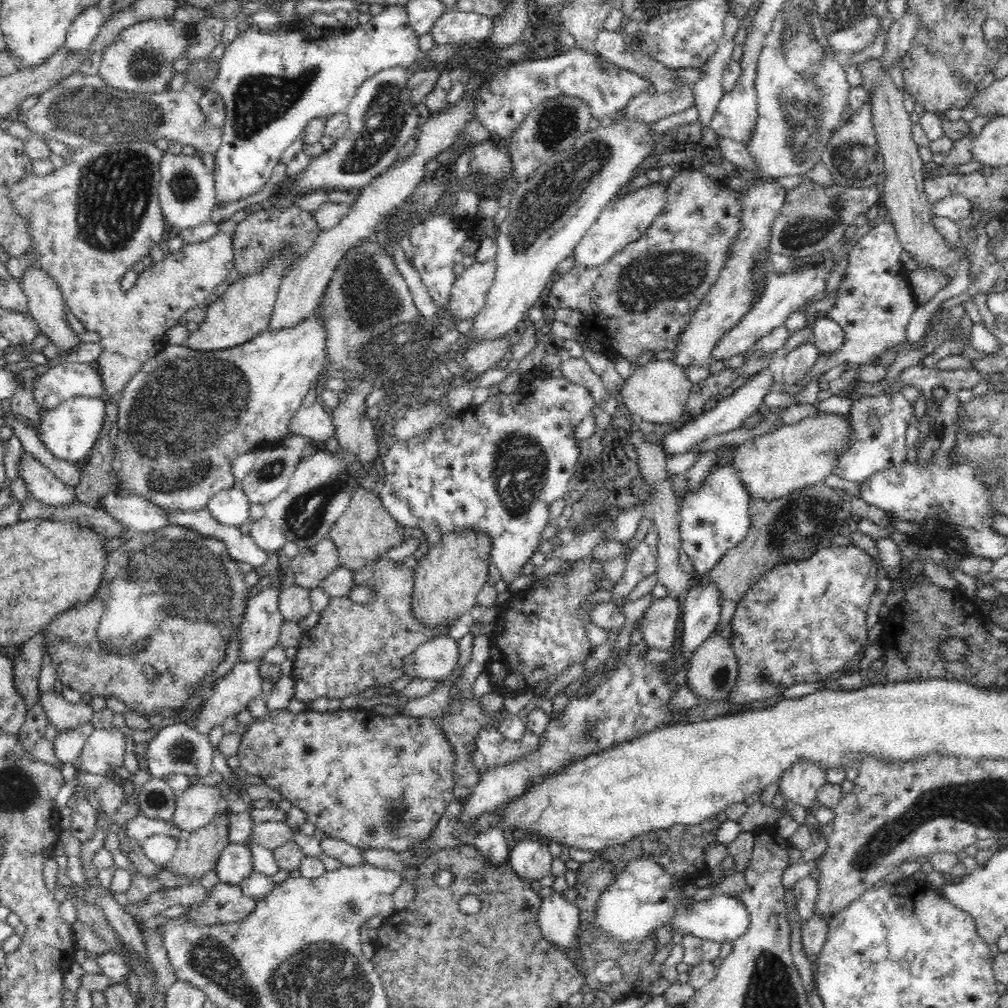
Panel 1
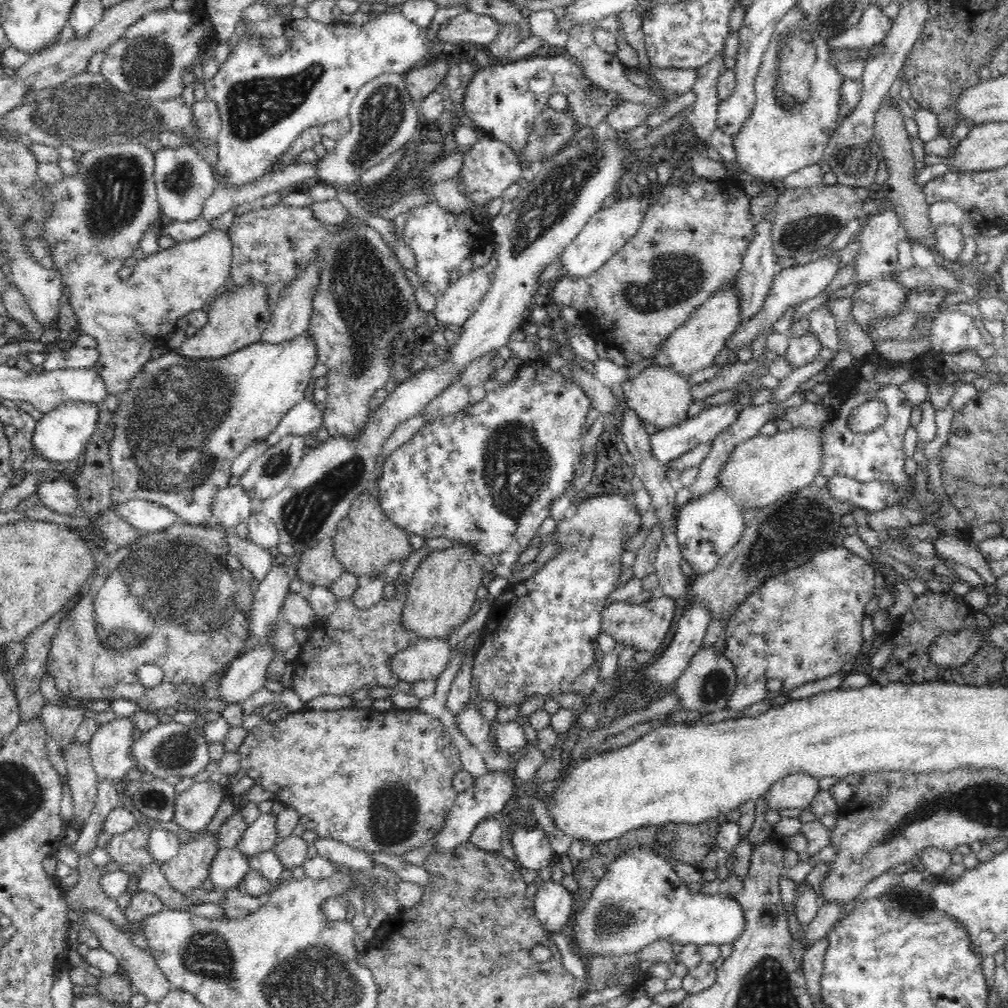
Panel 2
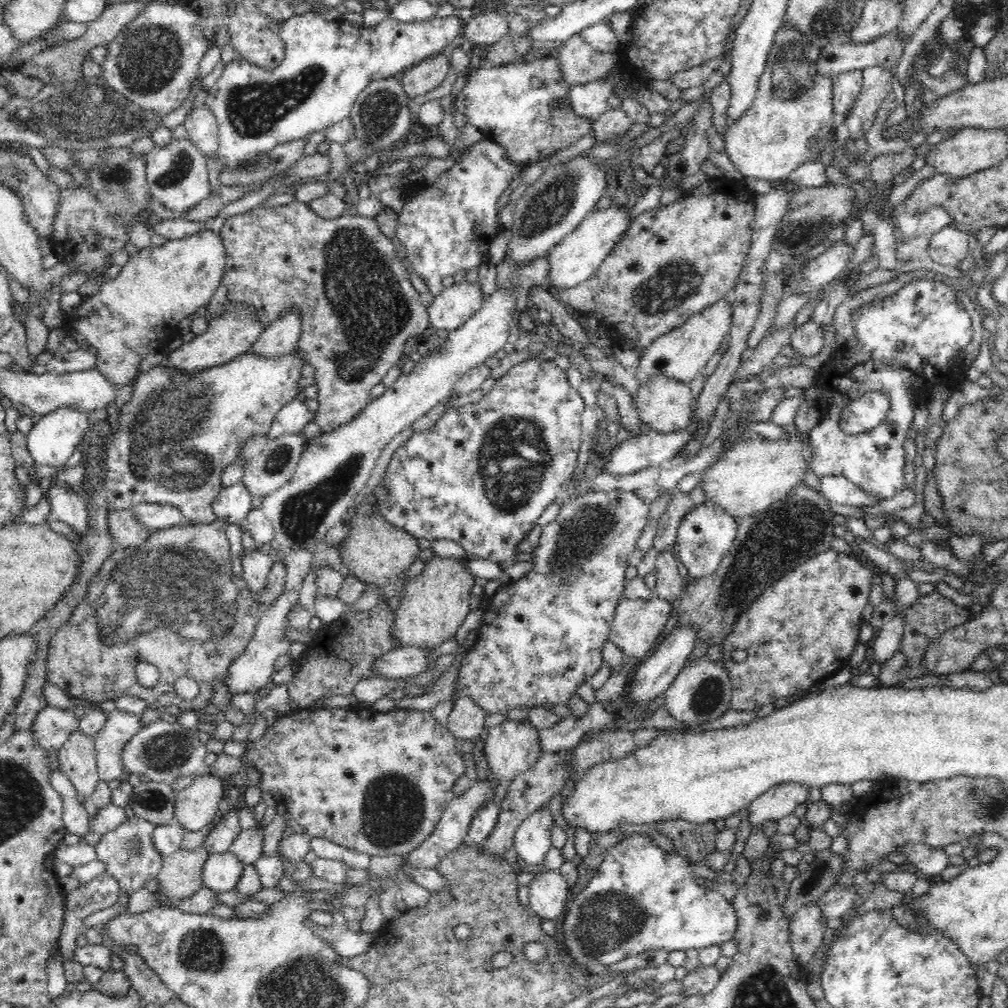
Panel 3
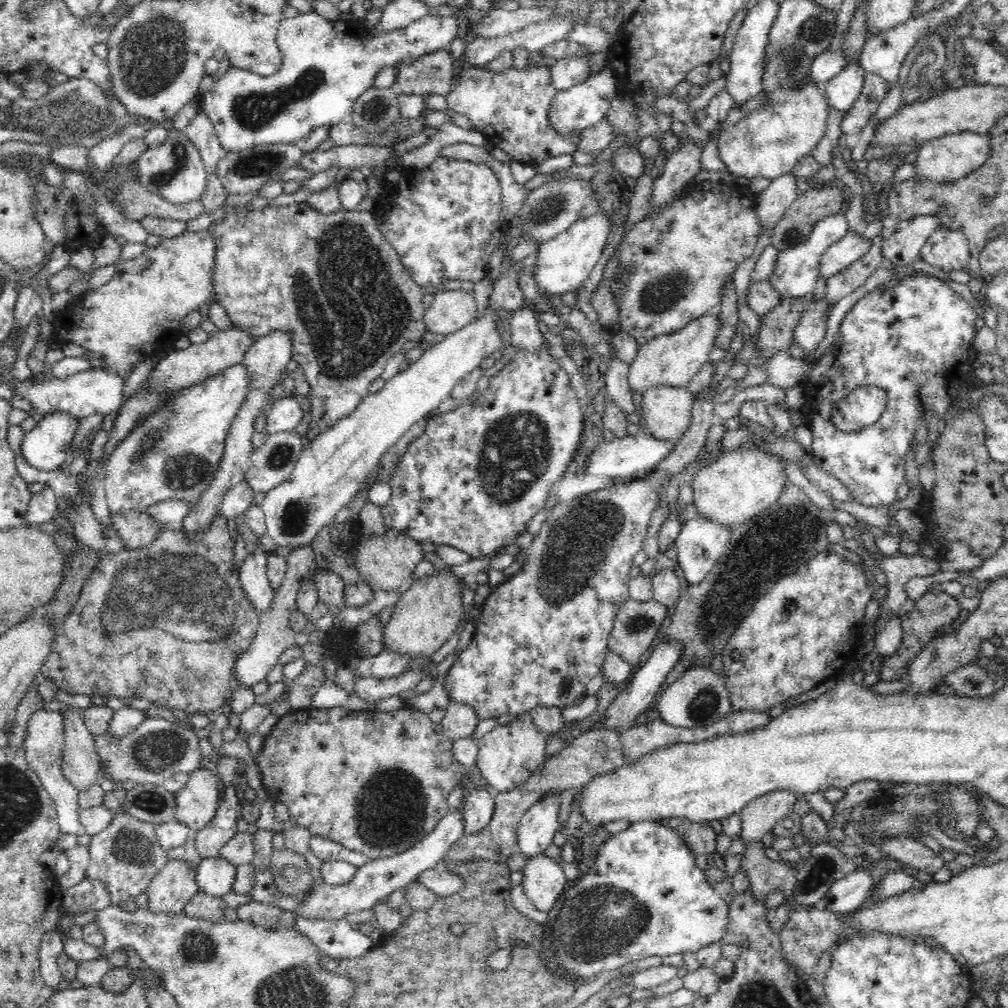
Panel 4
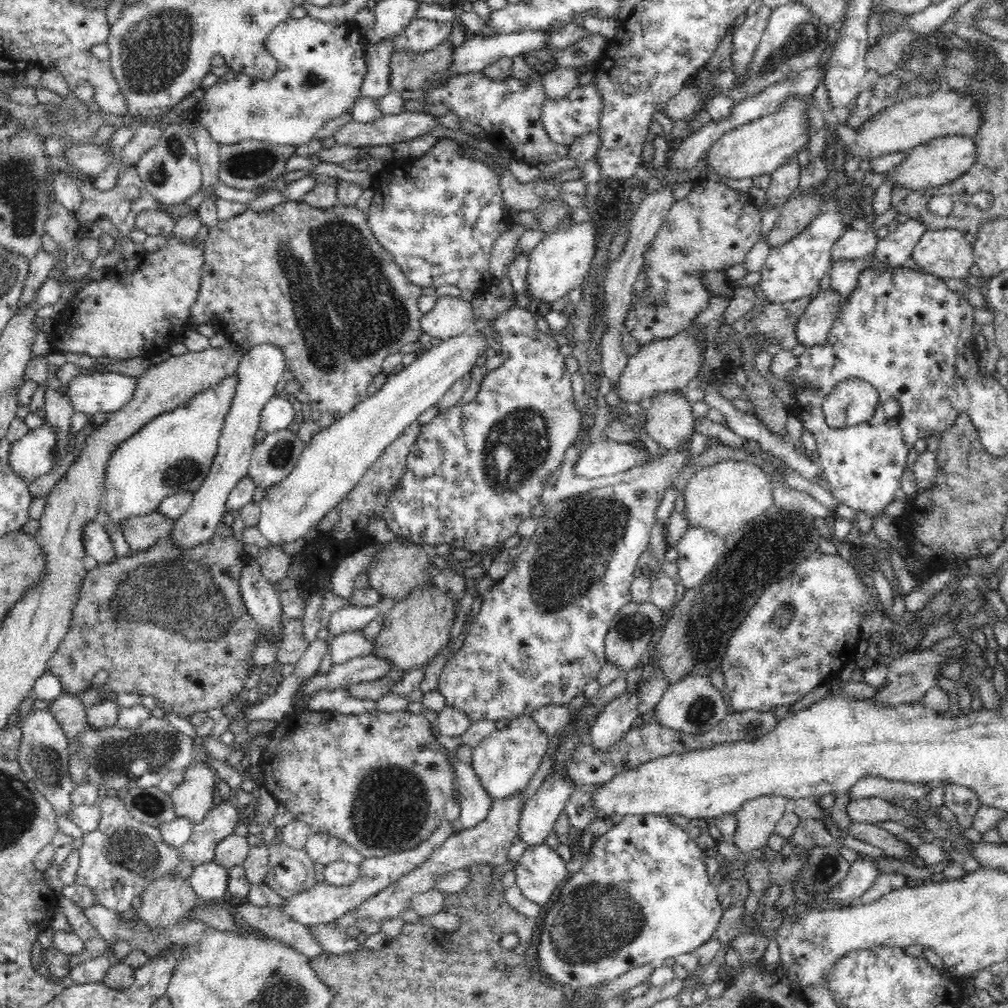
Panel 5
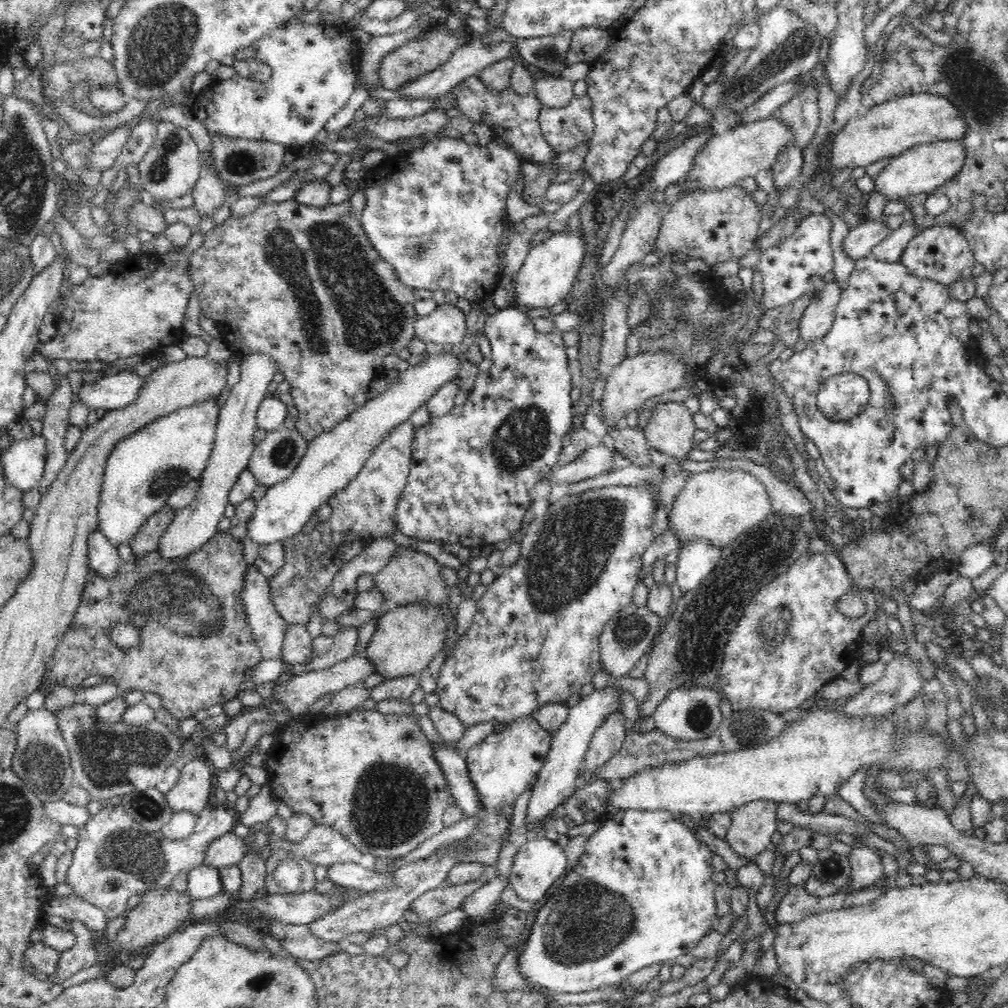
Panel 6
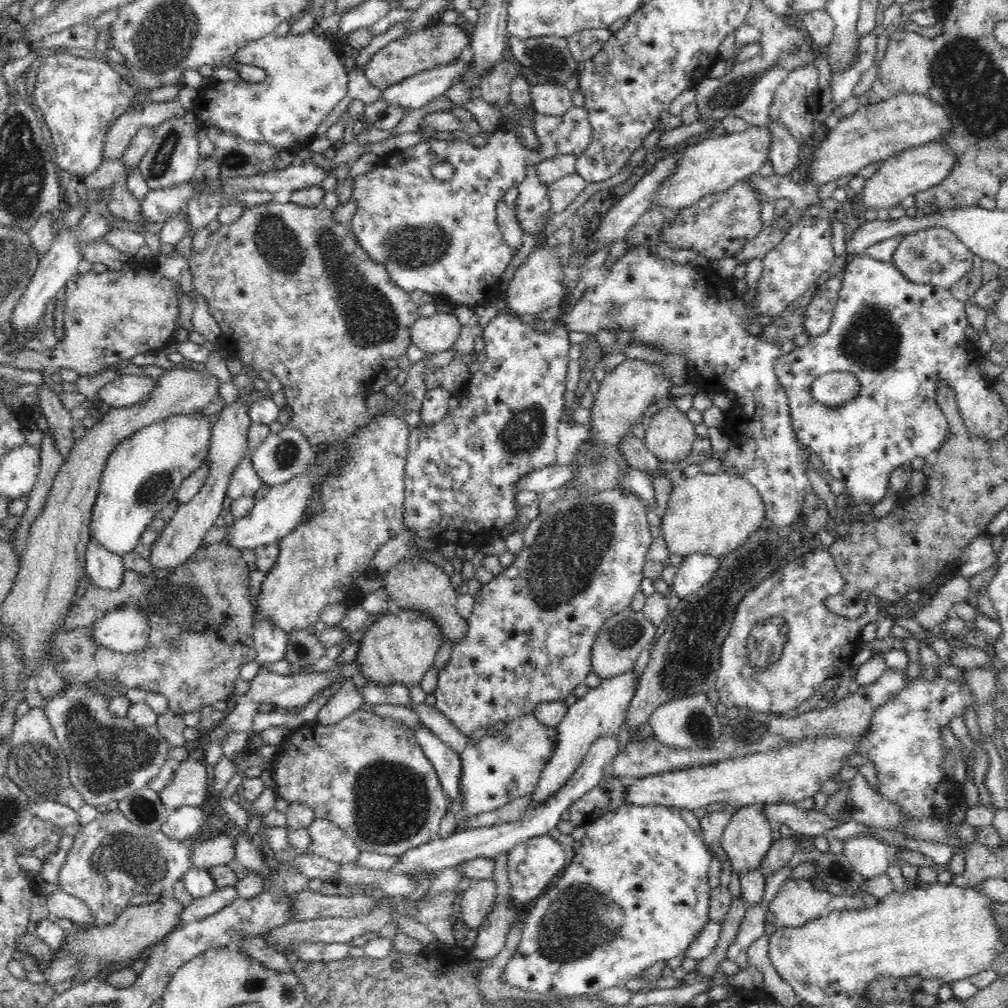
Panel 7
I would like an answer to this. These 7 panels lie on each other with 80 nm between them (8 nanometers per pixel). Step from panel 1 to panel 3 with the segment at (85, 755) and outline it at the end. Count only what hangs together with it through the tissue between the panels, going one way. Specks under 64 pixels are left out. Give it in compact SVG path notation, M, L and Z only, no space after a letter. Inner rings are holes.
M113 709L96 736L97 772L101 781L125 778L122 752L141 727L141 714Z

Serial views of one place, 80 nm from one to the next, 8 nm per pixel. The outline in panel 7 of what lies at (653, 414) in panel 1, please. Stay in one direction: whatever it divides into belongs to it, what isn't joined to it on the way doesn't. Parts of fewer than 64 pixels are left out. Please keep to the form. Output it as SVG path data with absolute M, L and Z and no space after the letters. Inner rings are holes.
M668 403L645 423L645 447L662 462L682 462L696 440L694 424L684 412Z

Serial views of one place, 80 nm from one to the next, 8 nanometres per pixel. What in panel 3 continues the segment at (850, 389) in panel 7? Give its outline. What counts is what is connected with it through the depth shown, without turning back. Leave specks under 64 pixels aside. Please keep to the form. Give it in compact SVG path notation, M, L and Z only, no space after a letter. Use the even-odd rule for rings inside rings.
M868 392L858 400L852 400L839 416L839 426L847 434L860 435L879 425L890 410L888 396L879 392Z

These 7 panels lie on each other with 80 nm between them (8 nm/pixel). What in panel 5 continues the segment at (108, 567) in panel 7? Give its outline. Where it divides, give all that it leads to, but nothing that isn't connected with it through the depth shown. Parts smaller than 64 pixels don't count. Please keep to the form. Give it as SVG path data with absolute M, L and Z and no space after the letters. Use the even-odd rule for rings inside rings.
M97 518L84 526L83 542L85 554L90 554L97 564L110 564L115 558L112 540L104 525Z

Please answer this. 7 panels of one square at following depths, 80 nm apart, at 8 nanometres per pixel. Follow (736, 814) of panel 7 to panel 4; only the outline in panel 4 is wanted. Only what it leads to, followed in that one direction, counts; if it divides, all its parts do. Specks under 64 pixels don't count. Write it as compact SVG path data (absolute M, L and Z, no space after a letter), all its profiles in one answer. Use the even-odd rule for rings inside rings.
M772 791L750 802L739 814L742 818L739 835L745 846L762 840L766 832L773 830L775 825L786 814L794 810L798 798L789 791Z

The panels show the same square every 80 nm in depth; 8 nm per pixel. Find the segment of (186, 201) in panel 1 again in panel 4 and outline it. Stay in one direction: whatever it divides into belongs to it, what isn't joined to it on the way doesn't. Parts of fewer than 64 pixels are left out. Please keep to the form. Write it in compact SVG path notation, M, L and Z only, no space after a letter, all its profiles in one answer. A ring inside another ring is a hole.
M172 129L168 138L156 147L148 147L136 162L139 181L148 191L172 204L184 204L198 200L206 188L206 175L201 154L188 139L186 132Z

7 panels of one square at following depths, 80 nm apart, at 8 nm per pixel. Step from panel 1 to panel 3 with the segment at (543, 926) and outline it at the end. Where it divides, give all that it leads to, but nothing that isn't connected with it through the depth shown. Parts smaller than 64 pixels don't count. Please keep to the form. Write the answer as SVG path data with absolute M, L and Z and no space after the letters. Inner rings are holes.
M542 868L530 882L529 909L540 918L555 921L565 911L570 892L566 880L557 870Z

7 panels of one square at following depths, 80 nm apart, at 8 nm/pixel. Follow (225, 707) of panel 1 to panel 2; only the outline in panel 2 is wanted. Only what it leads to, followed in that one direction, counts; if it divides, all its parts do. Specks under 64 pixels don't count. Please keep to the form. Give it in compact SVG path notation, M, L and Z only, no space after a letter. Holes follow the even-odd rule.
M272 635L263 645L246 649L225 668L218 696L225 702L241 704L266 684L266 670L274 659Z

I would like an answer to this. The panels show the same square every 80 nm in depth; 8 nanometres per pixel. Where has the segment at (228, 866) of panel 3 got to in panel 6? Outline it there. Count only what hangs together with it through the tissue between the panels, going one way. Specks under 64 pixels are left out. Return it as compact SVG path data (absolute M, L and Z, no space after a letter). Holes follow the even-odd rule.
M202 864L196 866L196 868L188 873L187 894L193 900L212 898L222 891L220 870Z

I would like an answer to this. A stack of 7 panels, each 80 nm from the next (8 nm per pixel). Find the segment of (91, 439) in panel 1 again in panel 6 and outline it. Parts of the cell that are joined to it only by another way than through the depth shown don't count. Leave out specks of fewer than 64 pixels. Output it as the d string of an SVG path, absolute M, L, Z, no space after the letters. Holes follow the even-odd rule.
M40 434L28 438L28 440L15 440L8 450L3 452L1 458L4 476L14 488L23 492L32 490L40 482L45 471L46 462L46 439Z

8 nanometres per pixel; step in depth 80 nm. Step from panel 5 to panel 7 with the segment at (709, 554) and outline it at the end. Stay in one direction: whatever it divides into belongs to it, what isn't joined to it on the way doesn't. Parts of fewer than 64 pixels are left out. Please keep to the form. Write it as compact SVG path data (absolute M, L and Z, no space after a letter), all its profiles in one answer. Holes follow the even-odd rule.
M701 552L683 558L673 579L673 589L676 590L679 600L694 596L702 586L706 586L714 578L721 563L715 556Z

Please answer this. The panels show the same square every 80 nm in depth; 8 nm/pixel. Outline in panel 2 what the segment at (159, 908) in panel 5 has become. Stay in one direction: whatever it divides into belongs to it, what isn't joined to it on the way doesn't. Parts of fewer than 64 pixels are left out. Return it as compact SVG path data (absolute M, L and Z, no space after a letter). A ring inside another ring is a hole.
M201 831L200 833L195 833L194 839L189 841L189 843L182 843L176 856L161 863L160 869L164 873L164 877L166 877L168 883L172 886L172 889L186 895L203 887L204 881L209 878L212 859L219 850L217 833L205 835L204 831Z

